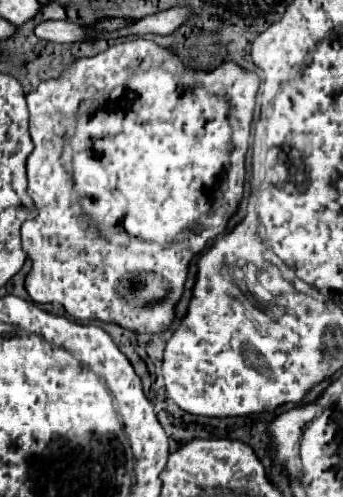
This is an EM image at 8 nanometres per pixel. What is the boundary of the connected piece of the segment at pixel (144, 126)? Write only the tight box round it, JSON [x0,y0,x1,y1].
[22,38,260,336]

